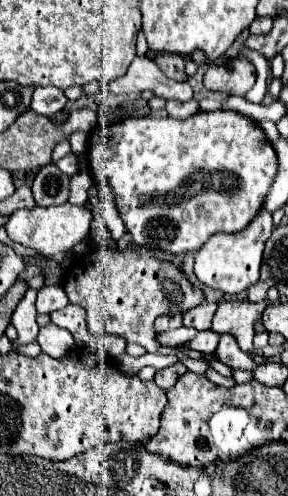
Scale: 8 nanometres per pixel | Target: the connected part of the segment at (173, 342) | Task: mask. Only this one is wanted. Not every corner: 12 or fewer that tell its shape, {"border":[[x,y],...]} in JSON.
{"border":[[182,326],[158,336],[162,346],[182,346],[198,332]]}

